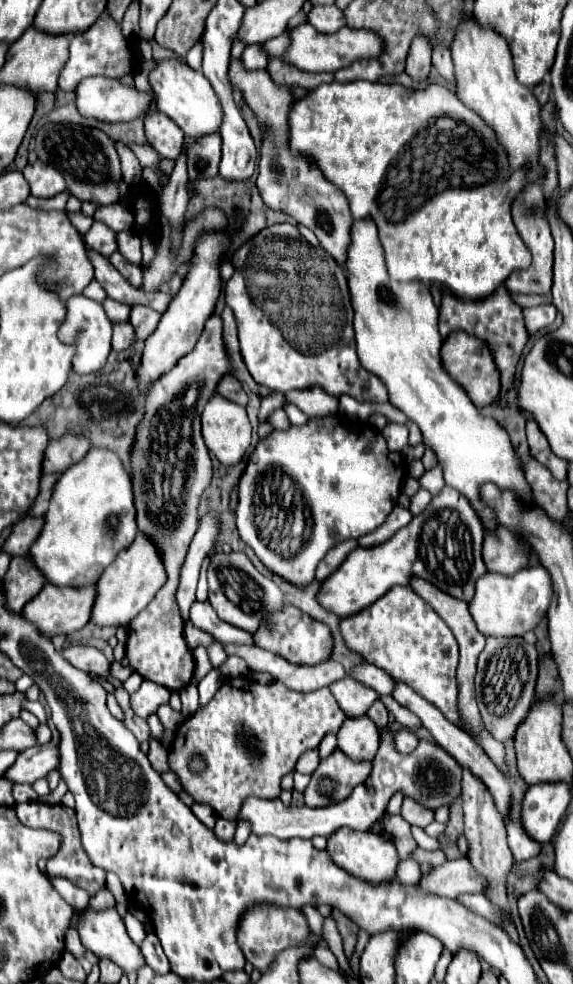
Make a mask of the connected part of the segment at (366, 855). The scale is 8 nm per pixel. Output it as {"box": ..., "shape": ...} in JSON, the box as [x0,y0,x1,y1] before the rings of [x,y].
{"box":[327,828,399,884],"shape":[[[343,828],[343,830],[337,830],[335,834],[329,836],[327,852],[337,866],[341,866],[345,872],[353,874],[359,880],[365,880],[365,882],[371,882],[371,884],[381,884],[381,882],[395,880],[395,870],[397,870],[397,864],[399,864],[399,856],[397,856],[397,850],[395,850],[393,842],[383,838],[383,836]]]}

